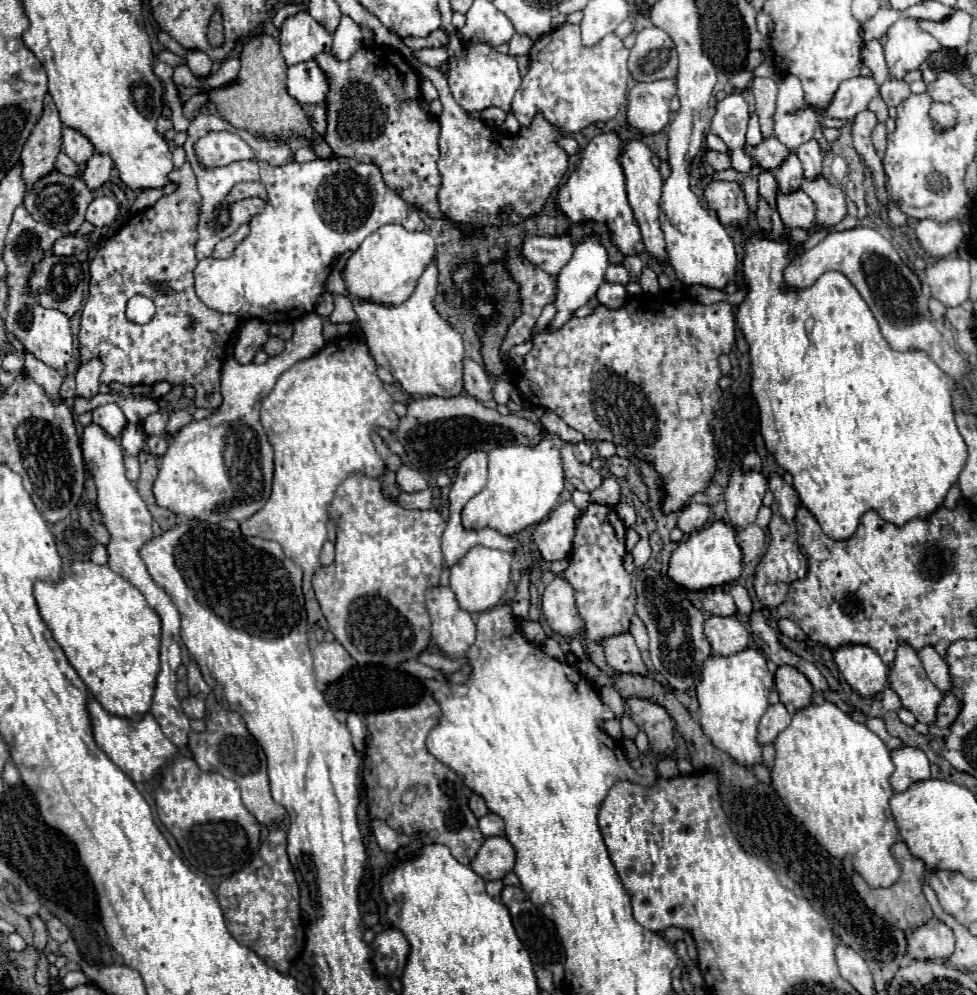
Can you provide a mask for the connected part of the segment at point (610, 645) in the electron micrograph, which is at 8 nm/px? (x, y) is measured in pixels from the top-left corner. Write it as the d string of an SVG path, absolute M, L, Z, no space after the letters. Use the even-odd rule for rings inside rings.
M630 632L614 634L602 640L606 662L614 672L642 672L642 676L648 674L640 650L632 638Z

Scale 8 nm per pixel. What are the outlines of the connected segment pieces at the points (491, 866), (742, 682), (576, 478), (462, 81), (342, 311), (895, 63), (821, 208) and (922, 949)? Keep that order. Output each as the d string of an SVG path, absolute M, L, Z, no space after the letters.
M490 836L484 840L470 868L484 880L502 880L514 868L516 852L504 836Z
M746 648L742 652L736 652L732 656L710 656L702 668L700 682L696 684L696 696L700 702L700 726L704 734L710 738L710 742L730 754L740 766L754 766L762 762L762 744L758 742L758 722L762 714L768 708L768 696L774 688L774 674L768 670L766 658L756 648Z
M564 442L562 444L560 458L562 458L562 464L564 464L566 480L572 482L574 488L584 490L584 492L592 492L592 490L596 490L602 484L602 474L598 470L594 470L588 464L582 464L582 462L578 462L574 458L572 444L570 442Z
M476 44L476 46L468 46L466 60L462 58L450 60L448 82L450 82L450 92L454 100L468 112L474 112L474 110L480 112L490 106L498 106L504 112L510 112L512 98L520 88L520 72L518 72L516 58L508 54L500 54L492 46Z
M336 298L336 308L330 314L330 322L334 322L334 324L350 324L354 320L356 320L356 314L352 310L352 302Z
M898 18L888 28L884 44L890 78L902 80L906 72L918 70L920 64L940 48L936 38L918 28L916 18Z
M822 176L813 181L803 179L801 189L816 204L816 220L824 228L836 226L846 216L846 200L840 188L828 184Z
M932 918L930 922L914 930L912 938L908 940L908 954L918 960L948 958L952 952L954 952L954 932L938 918Z

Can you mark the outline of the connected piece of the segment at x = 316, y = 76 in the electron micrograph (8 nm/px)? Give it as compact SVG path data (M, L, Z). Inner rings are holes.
M316 60L288 68L288 92L300 104L320 104L328 94L328 76Z

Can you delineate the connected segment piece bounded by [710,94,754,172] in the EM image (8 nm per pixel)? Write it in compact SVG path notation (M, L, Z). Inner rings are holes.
M728 94L724 100L720 100L716 104L716 114L712 118L710 130L712 130L712 134L720 136L728 144L730 158L732 158L732 168L738 170L738 172L750 172L752 166L754 166L752 158L746 154L746 138L744 138L746 126L748 126L748 104L742 98L742 94Z

